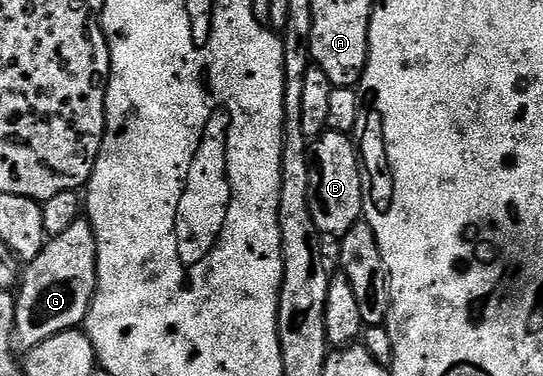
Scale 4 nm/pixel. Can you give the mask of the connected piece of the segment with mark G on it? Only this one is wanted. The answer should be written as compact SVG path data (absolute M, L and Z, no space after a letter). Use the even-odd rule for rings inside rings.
M82 216L67 232L52 235L43 252L24 267L19 278L16 341L28 348L43 344L64 330L76 330L89 315L97 291L97 241L88 217ZM21 290L21 291L20 291Z

